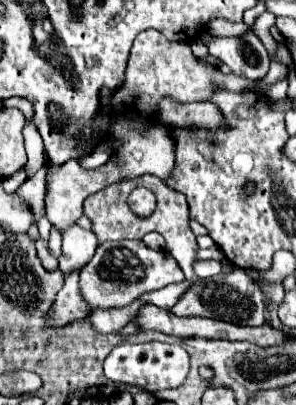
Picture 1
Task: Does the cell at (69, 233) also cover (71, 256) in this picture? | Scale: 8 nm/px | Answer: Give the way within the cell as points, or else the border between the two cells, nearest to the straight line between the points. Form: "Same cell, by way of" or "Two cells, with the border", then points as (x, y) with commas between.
Same cell, by way of (71, 245)

